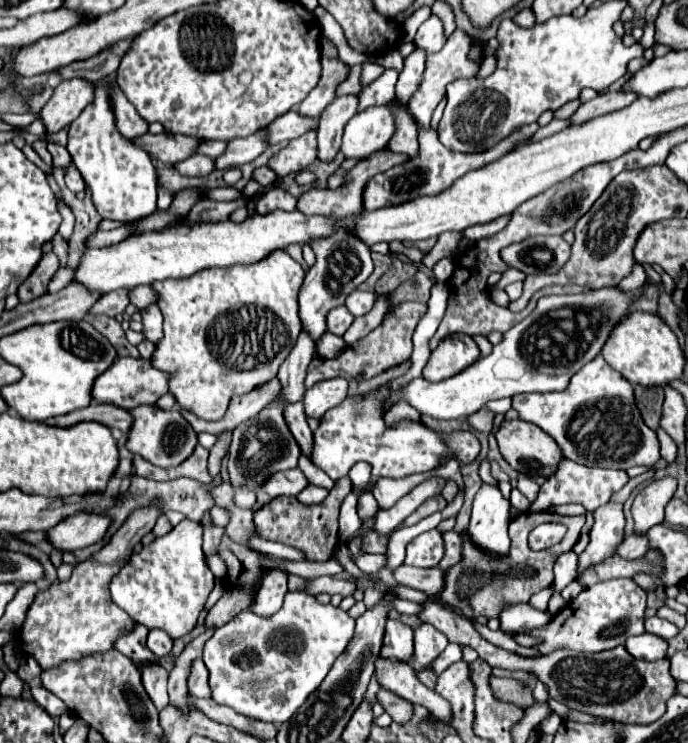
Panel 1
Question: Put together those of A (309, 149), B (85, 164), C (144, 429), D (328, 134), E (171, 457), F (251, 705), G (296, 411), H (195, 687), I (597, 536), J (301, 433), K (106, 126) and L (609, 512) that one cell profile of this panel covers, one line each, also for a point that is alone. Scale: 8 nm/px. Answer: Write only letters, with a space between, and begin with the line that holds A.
A
B K
C E
D
F
G J
H
I L

